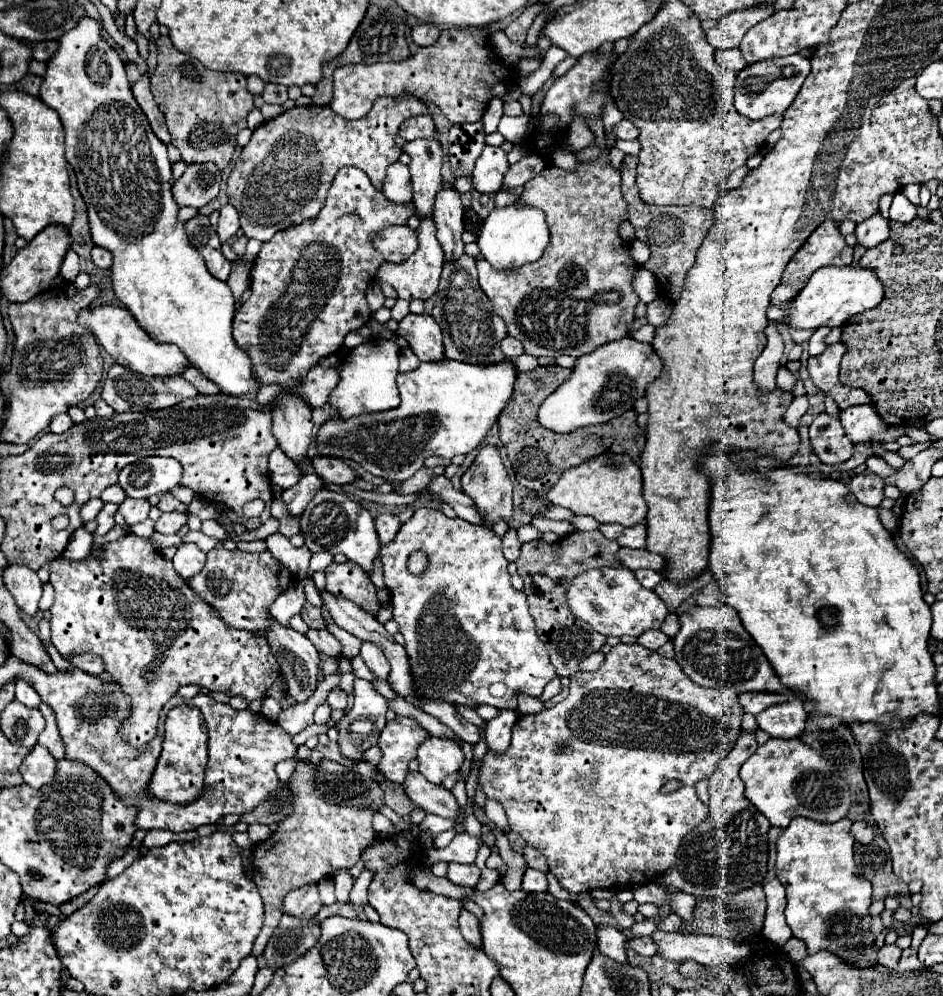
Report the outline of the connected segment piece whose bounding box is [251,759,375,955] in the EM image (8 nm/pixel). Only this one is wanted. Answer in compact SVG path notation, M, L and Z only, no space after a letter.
M297 759L289 783L283 785L293 791L291 813L277 825L275 833L267 841L255 845L253 849L253 855L261 855L253 859L253 881L257 883L263 901L267 901L265 923L253 943L253 955L263 953L265 943L279 925L281 903L289 891L303 885L315 885L323 877L337 875L339 869L355 865L359 861L361 849L365 849L375 839L375 831L371 827L375 811L369 807L341 807L323 801L321 791L315 787L315 775L315 763Z

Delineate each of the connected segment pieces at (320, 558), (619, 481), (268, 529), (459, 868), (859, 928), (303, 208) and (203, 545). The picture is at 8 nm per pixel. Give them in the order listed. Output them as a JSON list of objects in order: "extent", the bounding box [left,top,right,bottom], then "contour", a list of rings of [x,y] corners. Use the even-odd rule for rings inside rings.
[{"extent":[307,551,333,579],"contour":[[[323,551],[323,553],[313,553],[307,579],[311,579],[315,571],[325,571],[325,567],[331,565],[331,563],[333,563],[333,555],[331,555],[331,553],[327,553],[327,551]]]},{"extent":[547,455,647,527],"contour":[[[599,455],[583,465],[571,467],[551,487],[547,499],[553,505],[571,509],[575,515],[591,515],[599,523],[619,523],[625,527],[645,521],[647,503],[641,495],[641,469],[627,455]]]},{"extent":[228,517,279,542],"contour":[[[271,517],[268,521],[266,521],[263,525],[261,525],[256,530],[251,532],[246,532],[243,534],[231,533],[228,535],[228,539],[231,539],[234,542],[238,541],[256,541],[256,540],[264,540],[267,536],[277,533],[279,529],[279,522],[275,518]]]},{"extent":[447,863,481,887],"contour":[[[449,863],[447,869],[447,879],[455,885],[465,885],[465,887],[475,887],[481,879],[481,871],[475,863],[469,865],[461,865],[461,863]]]},{"extent":[775,817,877,967],"contour":[[[845,817],[835,823],[817,823],[815,819],[793,819],[789,827],[785,827],[777,839],[777,861],[775,871],[777,879],[787,889],[787,907],[785,917],[787,925],[793,931],[793,937],[807,943],[809,953],[817,953],[821,949],[833,951],[843,957],[847,963],[855,963],[857,967],[871,967],[877,959],[877,951],[873,949],[875,937],[869,931],[871,917],[867,913],[871,905],[871,883],[861,877],[853,863],[853,843],[855,839],[849,835],[851,821]]]},{"extent":[227,95,429,241],"contour":[[[403,95],[397,99],[379,97],[373,109],[357,121],[339,119],[327,105],[293,107],[265,121],[241,149],[241,157],[235,161],[227,179],[229,203],[239,211],[243,233],[249,239],[269,241],[277,231],[313,219],[323,209],[335,173],[345,165],[363,169],[375,189],[381,191],[387,167],[399,157],[393,139],[401,123],[411,115],[423,113],[429,113],[425,103]]]},{"extent":[181,531,223,551],"contour":[[[189,531],[189,533],[185,533],[181,539],[183,539],[183,543],[195,543],[195,545],[197,545],[199,549],[203,549],[203,551],[213,549],[217,543],[223,543],[223,541],[219,541],[219,539],[213,539],[213,537],[209,537],[209,535],[201,533],[201,531]]]}]

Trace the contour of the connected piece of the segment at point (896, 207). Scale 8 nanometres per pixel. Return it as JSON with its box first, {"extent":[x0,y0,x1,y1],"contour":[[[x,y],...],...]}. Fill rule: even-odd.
{"extent":[889,191,917,223],"contour":[[[899,191],[899,193],[893,195],[891,207],[889,207],[889,217],[891,217],[893,221],[909,223],[911,217],[917,217],[917,209],[915,209],[915,205]]]}

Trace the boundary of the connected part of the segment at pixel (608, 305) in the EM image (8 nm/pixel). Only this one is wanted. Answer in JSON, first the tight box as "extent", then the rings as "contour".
{"extent":[477,153,639,357],"contour":[[[607,153],[595,163],[579,163],[575,171],[563,171],[555,165],[545,167],[541,175],[525,183],[515,207],[541,209],[551,231],[551,241],[541,259],[513,271],[495,271],[485,259],[477,261],[479,285],[489,297],[493,311],[505,321],[507,333],[517,337],[525,351],[535,357],[581,357],[599,345],[627,337],[635,319],[635,305],[639,303],[631,287],[631,277],[639,265],[629,257],[629,247],[617,233],[617,227],[627,219],[627,207],[621,197],[621,175],[609,167]]]}

